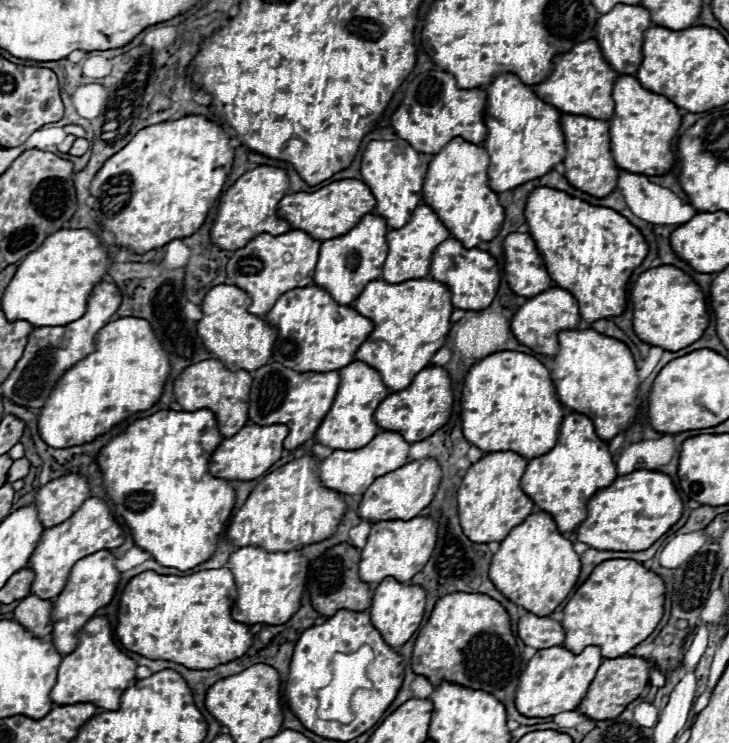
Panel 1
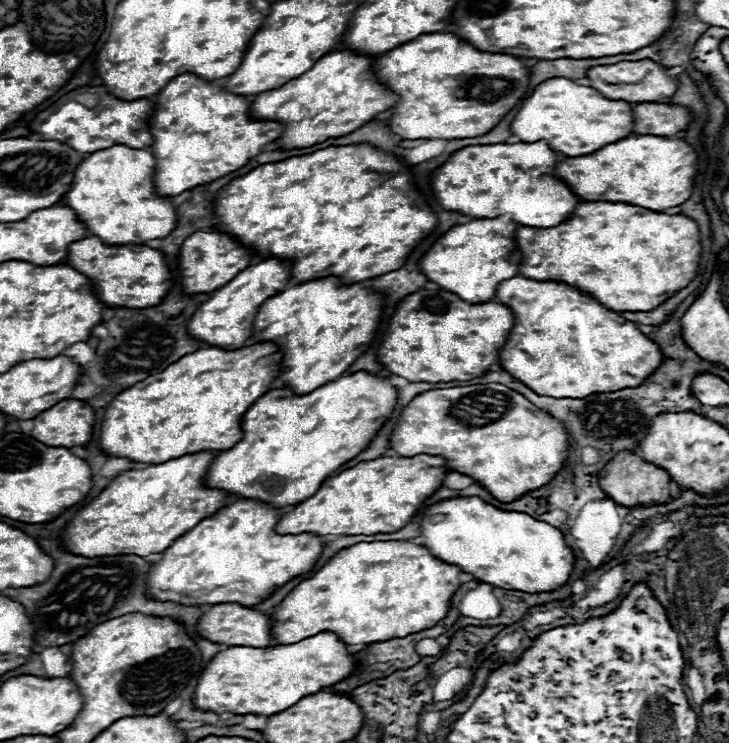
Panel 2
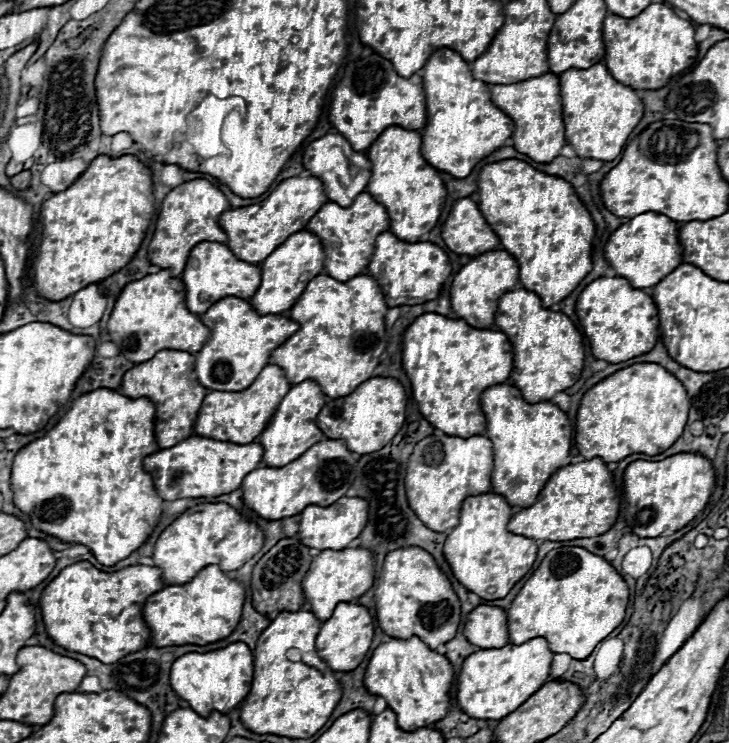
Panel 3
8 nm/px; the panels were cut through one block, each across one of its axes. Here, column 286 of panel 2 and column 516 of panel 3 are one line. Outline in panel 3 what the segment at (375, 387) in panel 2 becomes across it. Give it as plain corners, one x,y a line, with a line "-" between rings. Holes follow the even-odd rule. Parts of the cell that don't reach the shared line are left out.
494,384
494,386
486,388
482,392
480,406
482,406
482,412
486,416
484,436
490,438
494,444
492,490
496,494
504,496
512,506
520,506
520,508
532,506
532,502
536,502
536,496
540,494
540,486
544,486
544,482
548,480
548,474
552,474
552,470
558,470
560,466
564,466
564,460
570,454
572,424
570,424
568,416
548,400
536,402
536,404
526,402
522,398
520,390
510,386
510,384

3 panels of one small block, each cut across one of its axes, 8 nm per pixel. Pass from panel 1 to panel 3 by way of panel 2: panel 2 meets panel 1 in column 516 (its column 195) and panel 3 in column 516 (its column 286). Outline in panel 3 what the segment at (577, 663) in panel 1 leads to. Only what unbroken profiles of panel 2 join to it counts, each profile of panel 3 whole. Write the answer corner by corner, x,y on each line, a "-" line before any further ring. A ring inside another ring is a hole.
532,638
524,644
506,644
502,648
484,648
484,650
470,654
464,660
462,670
456,678
458,706
470,718
476,718
476,720
500,720
500,718
504,718
504,714
510,714
512,710
516,710
516,706
520,706
520,702
526,702
540,686
546,684
546,678
550,674
552,656
554,656
554,652
548,650
548,642
544,638

